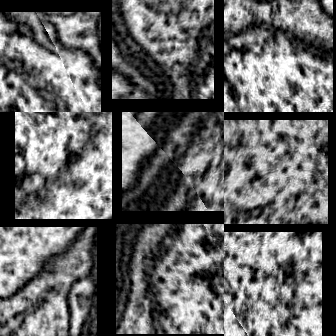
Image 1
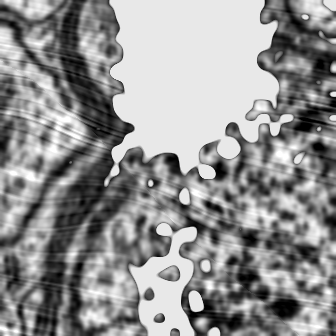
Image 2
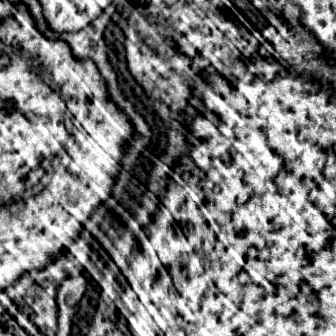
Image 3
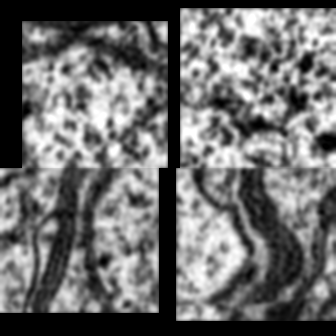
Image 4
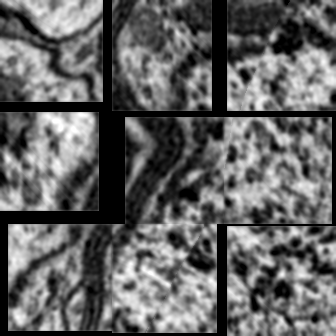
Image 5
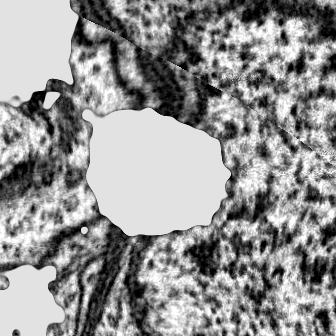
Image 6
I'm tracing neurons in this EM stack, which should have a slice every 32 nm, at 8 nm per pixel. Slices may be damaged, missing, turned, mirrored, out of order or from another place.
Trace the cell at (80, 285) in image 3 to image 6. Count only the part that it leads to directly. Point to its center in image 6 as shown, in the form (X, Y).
(92, 275)

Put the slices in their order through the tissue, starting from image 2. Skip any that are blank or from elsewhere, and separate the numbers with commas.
2, 4, 5, 6, 1, 3

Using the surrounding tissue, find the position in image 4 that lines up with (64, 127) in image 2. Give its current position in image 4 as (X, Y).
(213, 252)

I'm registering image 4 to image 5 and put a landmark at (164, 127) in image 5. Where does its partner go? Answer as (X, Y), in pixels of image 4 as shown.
(289, 240)

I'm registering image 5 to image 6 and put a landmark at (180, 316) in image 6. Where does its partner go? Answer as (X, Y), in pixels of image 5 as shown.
(182, 311)

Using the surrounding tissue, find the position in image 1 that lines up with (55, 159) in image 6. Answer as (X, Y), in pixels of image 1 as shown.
(59, 168)

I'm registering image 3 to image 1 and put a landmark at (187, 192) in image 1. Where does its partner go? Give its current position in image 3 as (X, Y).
(154, 185)

